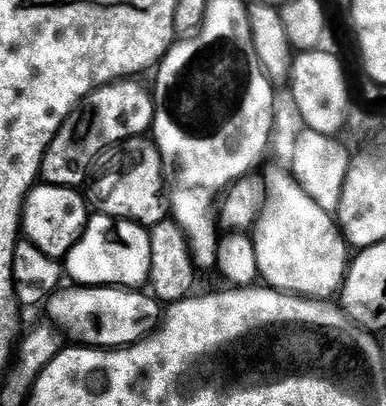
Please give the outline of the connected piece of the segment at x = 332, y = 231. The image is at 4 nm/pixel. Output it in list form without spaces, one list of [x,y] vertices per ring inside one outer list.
[[[272,166],[262,174],[266,197],[254,227],[260,278],[268,281],[265,283],[271,289],[283,290],[285,294],[331,299],[339,295],[344,285],[344,275],[350,265],[350,247],[340,233],[337,219],[323,211],[285,167],[284,170]]]

